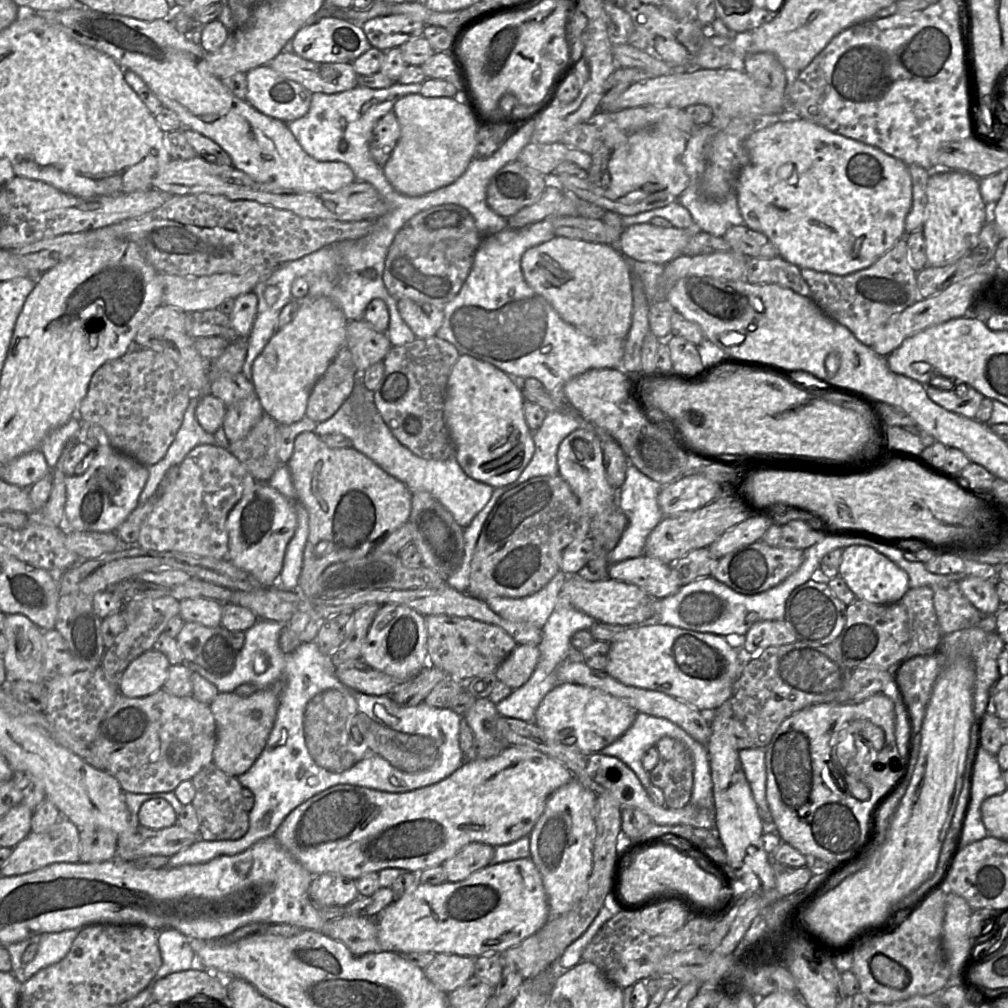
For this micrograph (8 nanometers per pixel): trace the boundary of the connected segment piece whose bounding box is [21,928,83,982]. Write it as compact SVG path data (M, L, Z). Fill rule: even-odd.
M83 928L40 935L36 939L38 943L36 956L22 968L21 982L28 980L41 969L61 961L70 951L81 929Z

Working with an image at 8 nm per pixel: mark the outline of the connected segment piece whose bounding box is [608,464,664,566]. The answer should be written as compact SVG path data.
M629 464L626 469L625 480L617 494L617 504L627 518L627 526L616 547L608 555L608 566L644 555L647 537L664 518L657 502L657 497L662 487L644 475L634 465Z

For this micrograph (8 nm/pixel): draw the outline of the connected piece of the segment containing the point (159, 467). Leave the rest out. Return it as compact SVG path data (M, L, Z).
M192 396L186 408L183 422L166 455L156 464L149 466L148 480L139 497L139 505L144 504L156 492L162 478L173 466L179 465L195 447L215 444L214 434L206 432L199 424L196 407L199 397Z

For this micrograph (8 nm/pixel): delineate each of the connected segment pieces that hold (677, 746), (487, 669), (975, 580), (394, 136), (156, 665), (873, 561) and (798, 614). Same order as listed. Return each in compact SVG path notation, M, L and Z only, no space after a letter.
M663 737L656 744L659 760L656 767L649 772L651 783L660 788L665 796L665 806L680 809L690 803L694 785L694 759L690 750L681 741Z
M447 615L425 616L428 664L443 670L462 683L474 677L494 674L498 666L518 645L498 626L471 618Z
M967 575L959 580L958 585L964 596L978 610L997 614L1003 607L996 592L997 582L997 577Z
M393 111L381 117L375 124L369 144L374 161L384 167L400 136L400 124Z
M151 649L133 660L124 671L119 693L125 697L149 696L164 687L170 663L160 651Z
M851 545L843 549L839 576L858 600L878 605L899 602L909 588L908 574L897 564L875 549L864 545Z
M813 576L794 589L786 601L784 620L793 630L798 641L828 645L842 632L846 622L846 605L829 589L826 579Z

